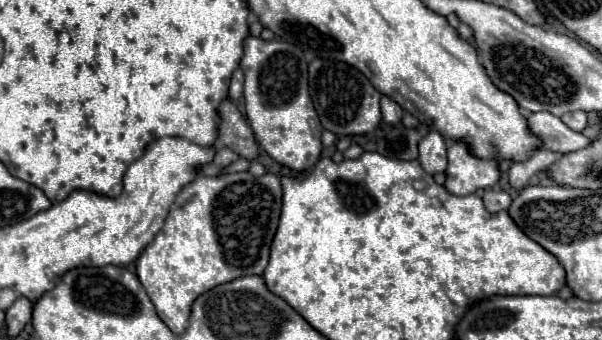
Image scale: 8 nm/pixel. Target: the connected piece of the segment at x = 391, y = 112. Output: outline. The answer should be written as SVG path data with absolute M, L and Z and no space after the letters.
M382 95L380 105L382 105L382 117L384 117L384 121L386 121L388 125L396 125L396 123L402 119L404 109L402 109L394 99Z

